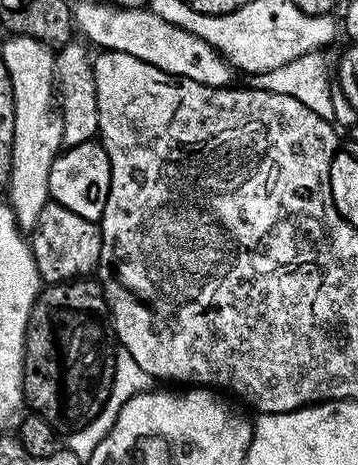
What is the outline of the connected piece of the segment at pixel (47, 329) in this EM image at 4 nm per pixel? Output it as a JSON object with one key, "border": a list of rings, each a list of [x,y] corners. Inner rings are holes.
{"border":[[[83,278],[81,280],[66,280],[63,284],[51,284],[43,287],[38,293],[38,300],[32,306],[30,317],[28,318],[28,326],[26,327],[26,353],[22,359],[22,395],[25,403],[28,405],[29,411],[35,416],[44,418],[44,422],[48,422],[60,434],[69,434],[75,432],[78,428],[88,426],[88,422],[92,422],[92,418],[96,418],[99,408],[102,407],[104,399],[104,384],[98,379],[102,376],[102,356],[98,353],[98,348],[106,348],[115,339],[114,326],[110,319],[110,308],[106,304],[106,298],[102,295],[101,287],[94,278]]]}

